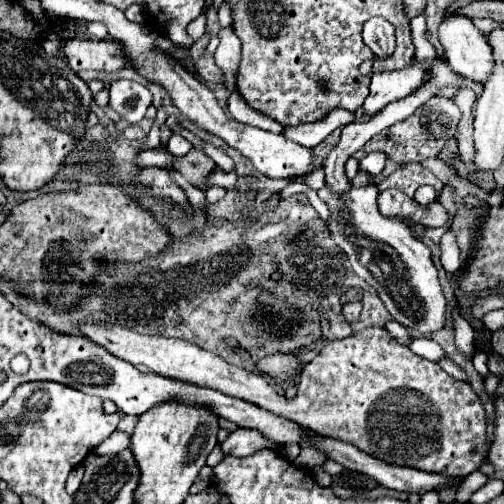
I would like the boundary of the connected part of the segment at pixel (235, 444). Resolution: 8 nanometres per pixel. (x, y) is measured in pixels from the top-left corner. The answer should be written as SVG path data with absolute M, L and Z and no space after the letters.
M237 429L233 431L223 443L221 443L221 451L225 455L235 455L235 457L247 457L259 449L271 449L275 443L269 441L267 437L263 437L259 431L255 429Z

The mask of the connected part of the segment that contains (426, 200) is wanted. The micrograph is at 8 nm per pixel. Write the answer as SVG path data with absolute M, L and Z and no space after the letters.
M429 185L419 187L417 193L415 193L415 201L417 201L419 205L429 205L429 203L433 203L435 199L437 199L437 191L435 191L433 187L429 187Z

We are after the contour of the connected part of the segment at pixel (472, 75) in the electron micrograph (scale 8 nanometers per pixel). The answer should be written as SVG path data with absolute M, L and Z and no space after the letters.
M457 11L445 13L443 23L439 25L439 41L445 49L445 59L455 73L465 79L485 83L493 67L491 47L467 15Z

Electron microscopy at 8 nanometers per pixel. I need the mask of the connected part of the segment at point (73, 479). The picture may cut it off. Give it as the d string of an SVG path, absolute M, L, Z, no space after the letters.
M79 464L74 467L73 471L69 474L66 481L66 491L69 495L73 495L81 486L84 477L84 467Z

